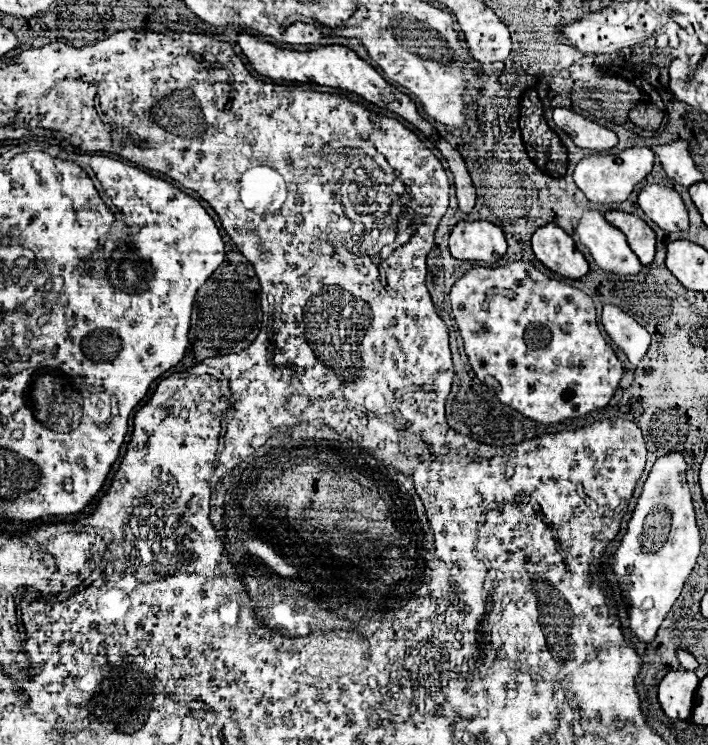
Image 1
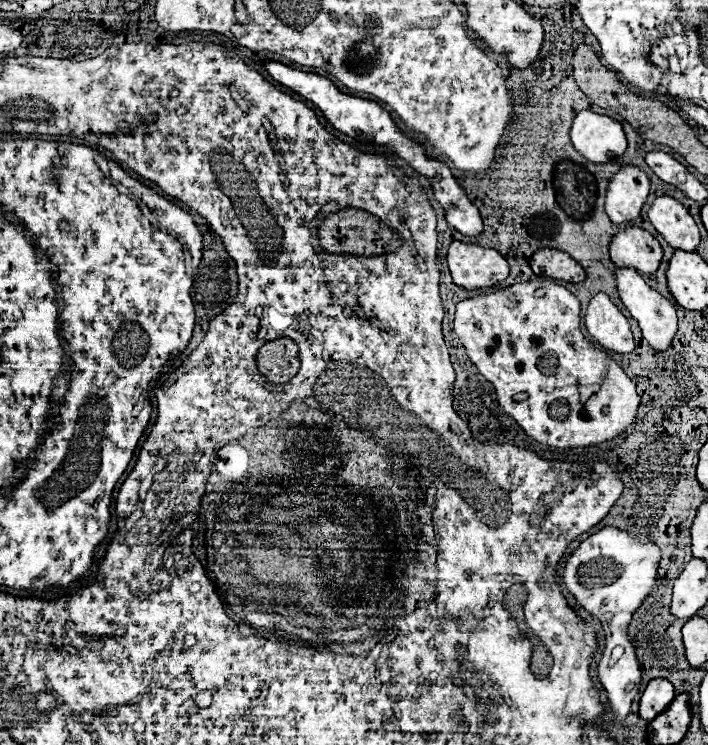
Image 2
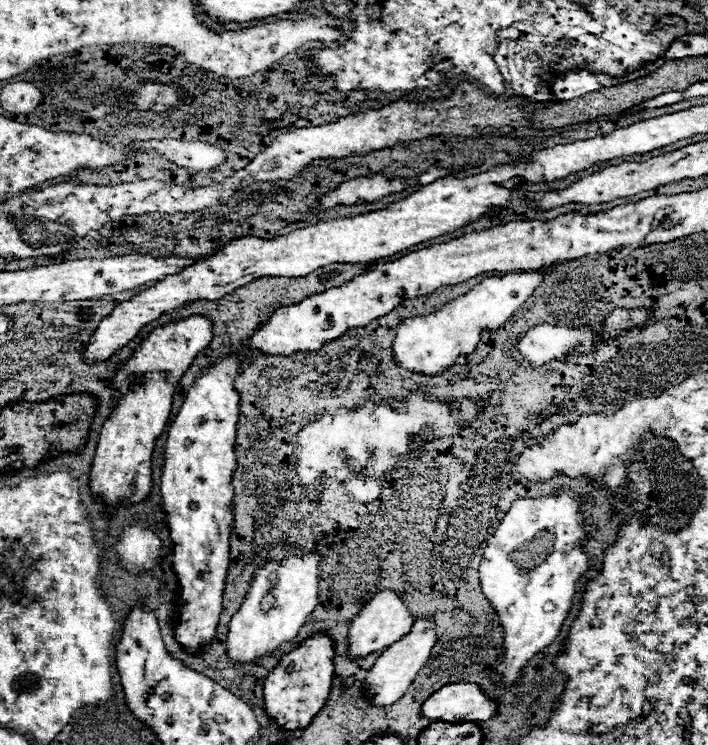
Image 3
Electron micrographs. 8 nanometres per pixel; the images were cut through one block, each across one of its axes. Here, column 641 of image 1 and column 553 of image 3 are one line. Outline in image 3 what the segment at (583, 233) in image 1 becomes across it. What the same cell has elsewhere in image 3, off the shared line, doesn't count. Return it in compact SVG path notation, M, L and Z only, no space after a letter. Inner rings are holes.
M554 264L550 268L486 276L468 294L452 300L446 308L442 308L426 318L406 320L404 324L398 326L396 338L394 338L396 362L414 372L424 372L424 374L442 372L446 366L454 364L454 360L460 354L472 352L476 348L482 328L492 328L492 330L500 328L542 284L544 272L552 270L552 268L554 268Z

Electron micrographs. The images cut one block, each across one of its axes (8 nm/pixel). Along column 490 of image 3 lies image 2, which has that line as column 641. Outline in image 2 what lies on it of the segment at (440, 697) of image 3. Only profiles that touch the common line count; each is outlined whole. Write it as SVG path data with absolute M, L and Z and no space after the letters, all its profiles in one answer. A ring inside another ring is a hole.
M654 678L648 682L642 698L640 698L640 718L654 720L658 714L662 714L674 700L676 692L674 686L664 678Z

